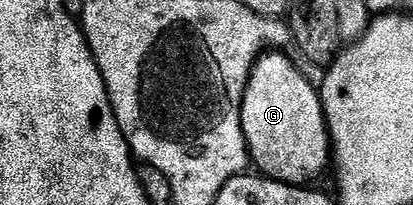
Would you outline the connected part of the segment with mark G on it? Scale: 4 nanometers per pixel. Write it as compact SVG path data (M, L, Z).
M281 50L258 56L241 103L241 125L252 167L270 180L309 186L331 164L331 141L318 89Z

